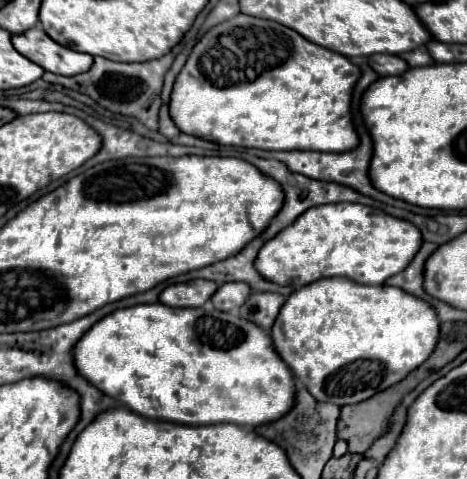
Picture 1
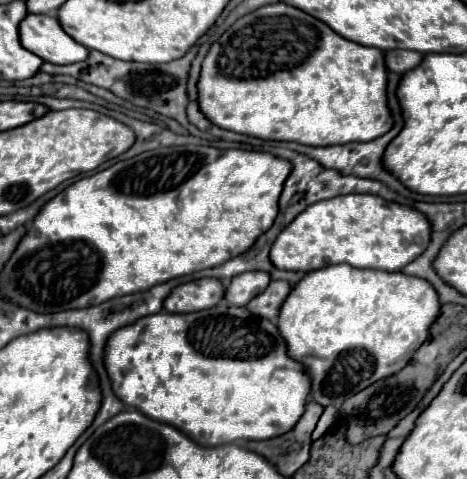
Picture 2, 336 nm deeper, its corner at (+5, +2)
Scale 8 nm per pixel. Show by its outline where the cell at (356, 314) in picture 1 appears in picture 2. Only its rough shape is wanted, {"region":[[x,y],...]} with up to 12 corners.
{"region":[[330,264],[278,330],[342,402],[402,370],[440,314],[430,282]]}

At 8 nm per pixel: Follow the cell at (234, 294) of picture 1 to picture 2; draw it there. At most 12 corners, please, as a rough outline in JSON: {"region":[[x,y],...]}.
{"region":[[244,272],[232,278],[224,298],[244,306],[270,284],[268,272]]}

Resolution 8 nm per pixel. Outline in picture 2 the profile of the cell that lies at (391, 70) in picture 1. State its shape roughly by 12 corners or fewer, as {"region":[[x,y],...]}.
{"region":[[388,50],[390,72],[404,74],[422,62],[414,50]]}

